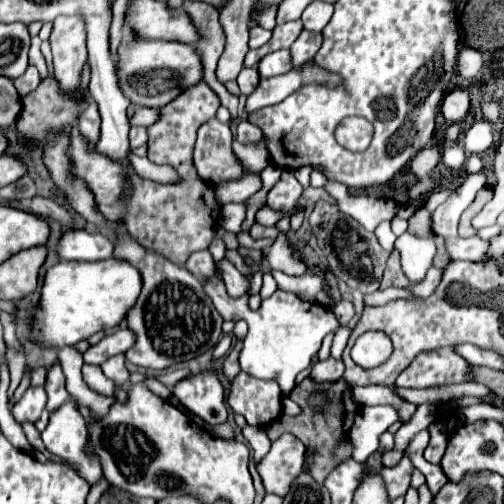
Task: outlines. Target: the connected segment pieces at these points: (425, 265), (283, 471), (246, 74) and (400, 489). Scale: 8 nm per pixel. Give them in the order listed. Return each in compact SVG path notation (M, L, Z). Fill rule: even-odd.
M406 234L404 238L396 238L394 250L400 252L402 270L412 284L420 282L426 276L428 268L432 266L432 258L436 254L436 246L432 238L420 240L410 234Z
M282 434L272 442L270 452L256 466L266 494L288 494L292 482L304 468L304 452L304 444L298 438L292 438L292 434Z
M242 68L242 72L238 74L238 86L244 96L252 94L252 90L256 88L256 82L260 82L258 70L256 68Z
M403 456L400 464L396 464L394 468L382 468L382 478L386 482L390 500L406 494L406 490L410 486L412 470L414 470L414 466L412 466L412 462L410 462L408 456Z

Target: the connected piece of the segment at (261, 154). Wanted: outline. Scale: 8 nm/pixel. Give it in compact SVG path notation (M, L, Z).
M264 140L260 144L254 144L254 146L248 146L248 148L242 148L240 142L232 142L232 152L236 156L238 162L244 162L248 164L248 171L245 171L243 177L254 172L262 172L268 164L270 164L270 158L268 158L268 150L264 146Z

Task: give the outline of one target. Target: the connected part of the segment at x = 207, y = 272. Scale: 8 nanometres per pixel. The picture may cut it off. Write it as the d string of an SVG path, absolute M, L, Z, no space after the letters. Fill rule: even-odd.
M200 250L192 254L186 262L186 268L200 280L213 277L216 270L215 261L208 250Z

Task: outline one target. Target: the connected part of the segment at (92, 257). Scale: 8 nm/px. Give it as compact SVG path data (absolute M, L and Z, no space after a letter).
M70 230L60 236L56 254L60 260L84 260L96 262L110 258L114 244L102 234L88 234L86 230Z

